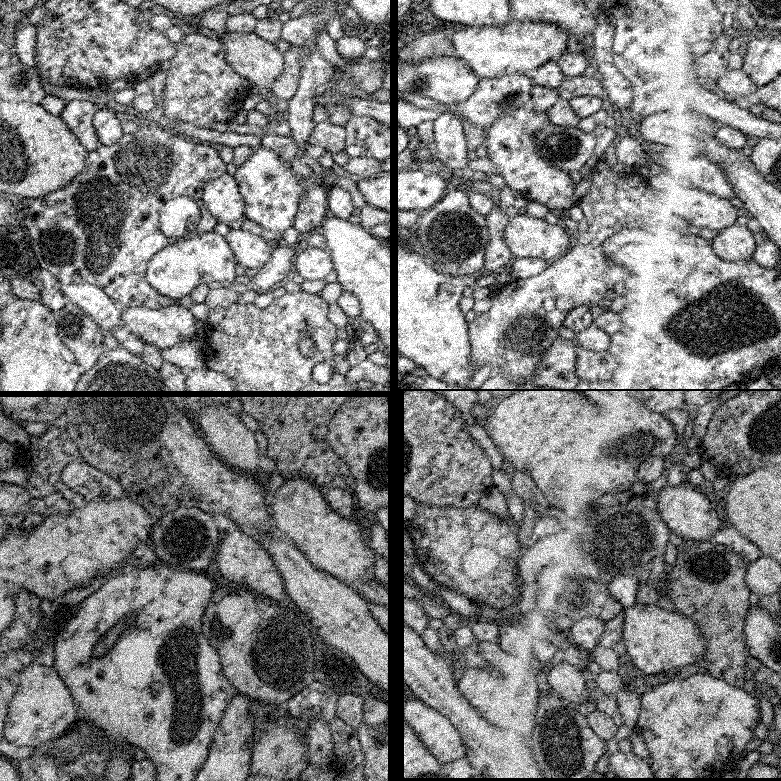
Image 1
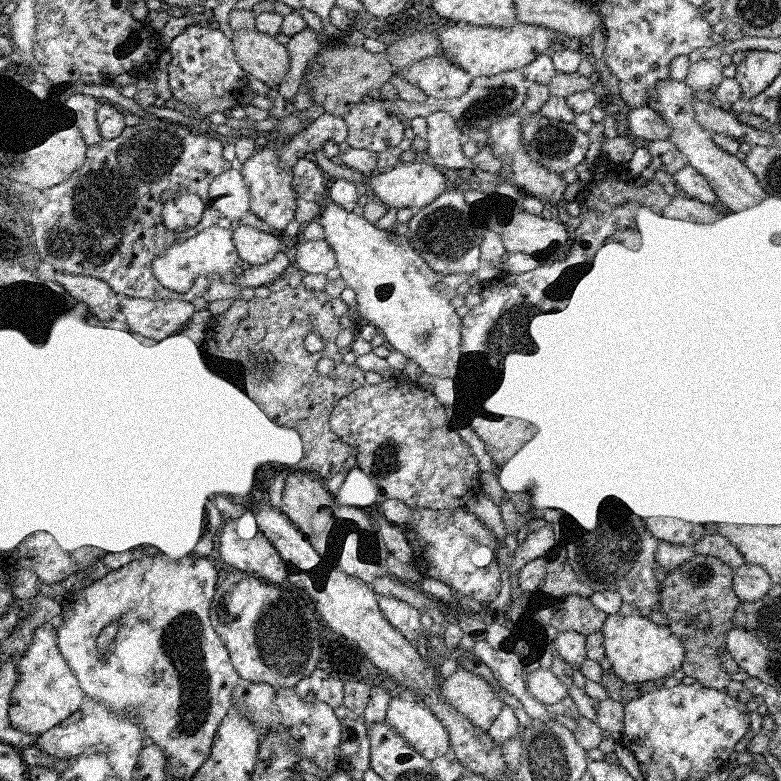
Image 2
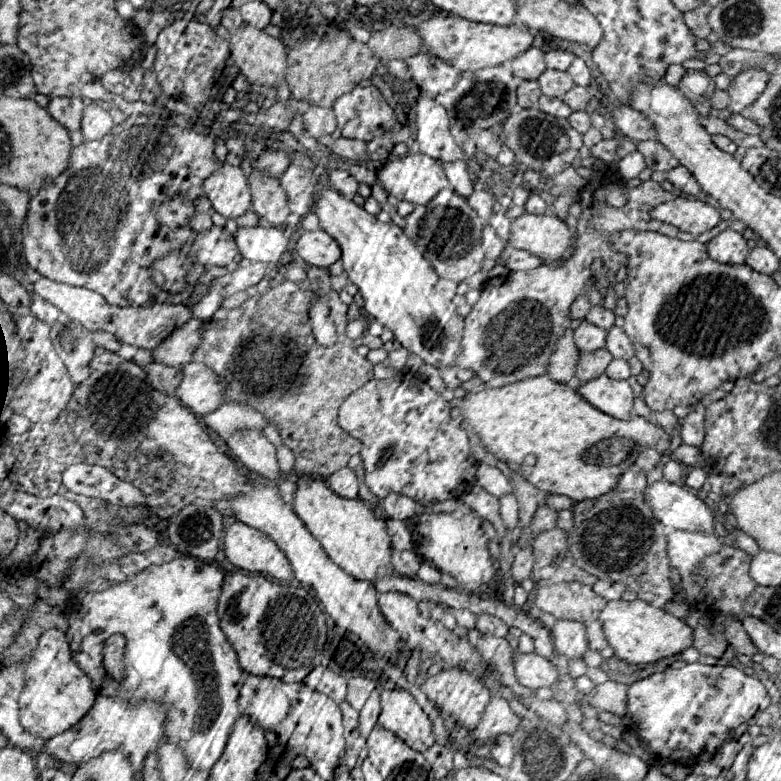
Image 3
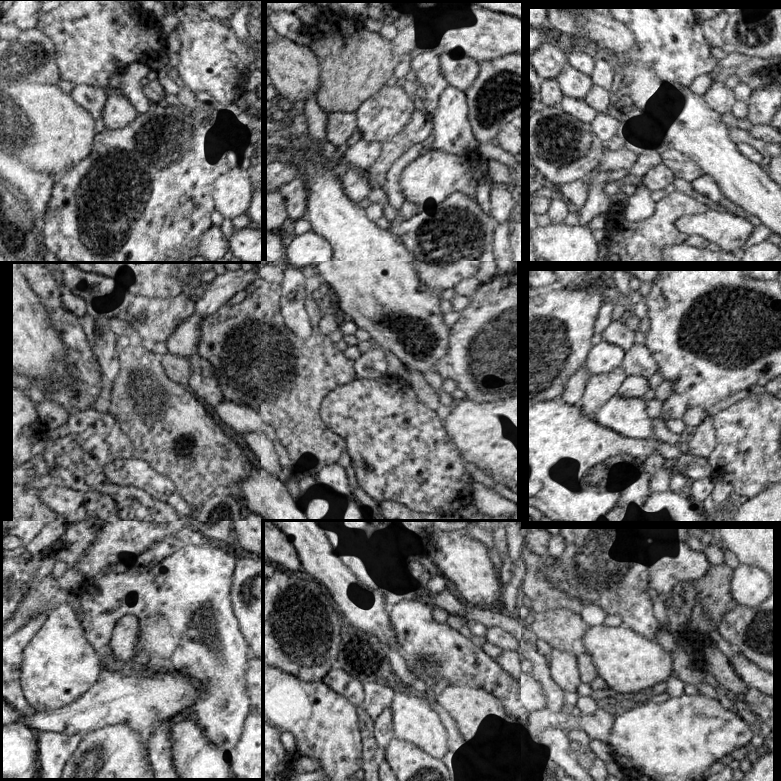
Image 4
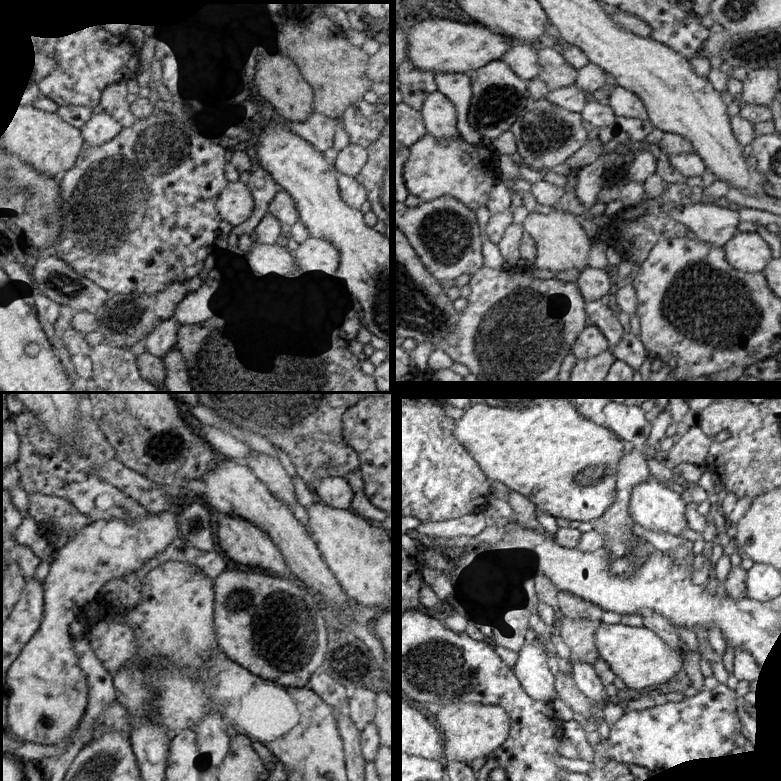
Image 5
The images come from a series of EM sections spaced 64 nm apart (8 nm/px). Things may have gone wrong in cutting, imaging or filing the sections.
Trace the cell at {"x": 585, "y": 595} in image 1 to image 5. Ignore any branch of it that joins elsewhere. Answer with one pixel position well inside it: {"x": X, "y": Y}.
{"x": 579, "y": 635}

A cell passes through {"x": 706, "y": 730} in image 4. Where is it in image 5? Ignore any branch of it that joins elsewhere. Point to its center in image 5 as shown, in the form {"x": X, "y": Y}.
{"x": 672, "y": 740}

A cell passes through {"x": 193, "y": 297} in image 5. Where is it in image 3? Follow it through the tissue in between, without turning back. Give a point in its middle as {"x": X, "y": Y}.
{"x": 213, "y": 297}

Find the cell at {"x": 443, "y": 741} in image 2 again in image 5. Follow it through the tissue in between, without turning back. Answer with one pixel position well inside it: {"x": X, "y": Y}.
{"x": 407, "y": 732}

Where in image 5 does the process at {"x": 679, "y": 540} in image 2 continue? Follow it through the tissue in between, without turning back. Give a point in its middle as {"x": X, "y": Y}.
{"x": 660, "y": 510}

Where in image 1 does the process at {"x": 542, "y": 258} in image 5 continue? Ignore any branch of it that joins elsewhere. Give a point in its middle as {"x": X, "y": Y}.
{"x": 528, "y": 238}

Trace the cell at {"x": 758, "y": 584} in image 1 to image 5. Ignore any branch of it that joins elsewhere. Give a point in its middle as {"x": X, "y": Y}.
{"x": 764, "y": 583}

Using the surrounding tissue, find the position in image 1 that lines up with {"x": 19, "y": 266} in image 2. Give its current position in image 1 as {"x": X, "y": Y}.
{"x": 17, "y": 272}

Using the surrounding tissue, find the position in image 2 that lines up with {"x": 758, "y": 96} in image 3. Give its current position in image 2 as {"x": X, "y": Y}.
{"x": 765, "y": 89}

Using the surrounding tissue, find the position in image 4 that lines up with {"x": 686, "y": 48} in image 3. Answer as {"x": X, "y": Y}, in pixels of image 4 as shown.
{"x": 705, "y": 57}

